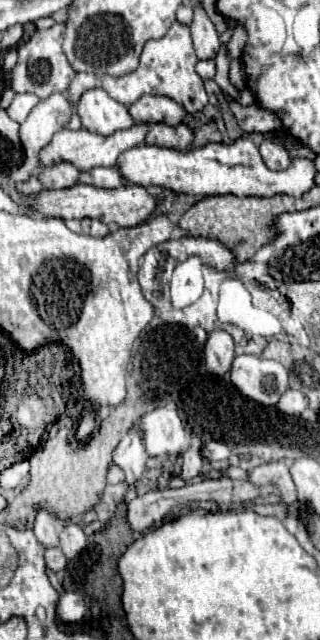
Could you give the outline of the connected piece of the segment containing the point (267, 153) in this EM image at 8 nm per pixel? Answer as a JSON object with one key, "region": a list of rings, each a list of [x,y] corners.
{"region":[[[265,139],[259,147],[261,151],[261,157],[265,161],[265,165],[271,169],[271,171],[281,171],[281,169],[287,169],[291,165],[291,157],[287,153],[287,149],[277,143],[277,141],[271,141],[271,139]]]}

